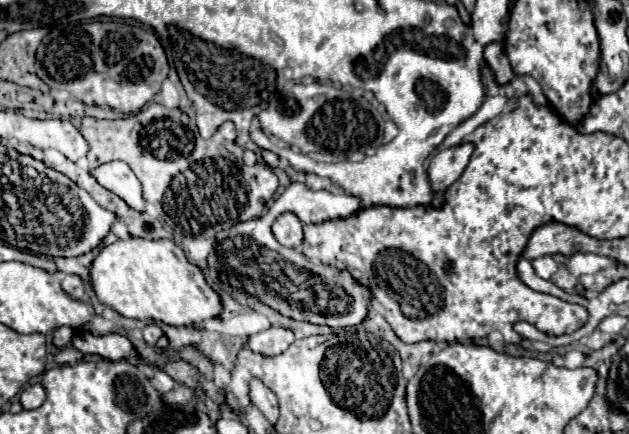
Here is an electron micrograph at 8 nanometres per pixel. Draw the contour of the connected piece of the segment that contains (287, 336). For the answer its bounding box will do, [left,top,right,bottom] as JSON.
[248,326,294,356]

